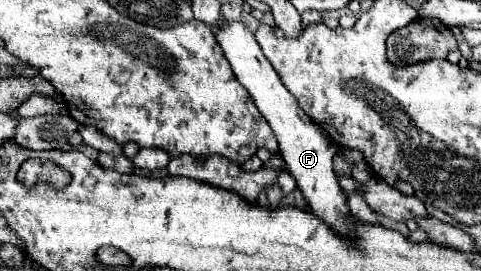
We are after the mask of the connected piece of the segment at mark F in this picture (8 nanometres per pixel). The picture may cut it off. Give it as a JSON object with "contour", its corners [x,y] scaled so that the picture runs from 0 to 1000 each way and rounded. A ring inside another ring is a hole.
{"contour":[[[464,85],[455,122],[447,129],[489,284],[497,306],[518,336],[522,365],[530,373],[543,424],[555,439],[559,469],[568,476],[576,520],[580,520],[580,565],[593,587],[597,631],[613,653],[617,690],[630,705],[647,779],[659,793],[672,793],[672,808],[696,838],[705,860],[713,860],[713,838],[721,838],[717,801],[726,793],[721,771],[721,720],[701,683],[696,631],[688,616],[692,572],[696,572],[696,528],[684,513],[684,498],[642,439],[642,424],[617,387],[617,373],[601,351],[601,336],[588,321],[576,262],[547,203],[538,159],[530,151],[530,129],[501,85]]]}

